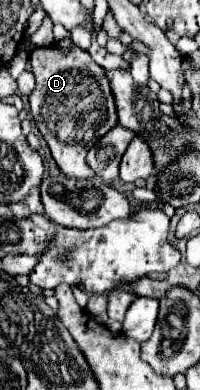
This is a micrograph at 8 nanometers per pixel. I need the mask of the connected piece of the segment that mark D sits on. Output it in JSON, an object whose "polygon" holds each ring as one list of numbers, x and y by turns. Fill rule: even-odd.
{"polygon":[[56,44,36,48,30,54,30,66,36,76,36,88,30,94,30,112,50,148,54,162,68,178,94,176,94,170,86,164,86,154,96,140,104,136,104,132,118,124,106,70,78,46,72,46,68,54,62,54]]}

